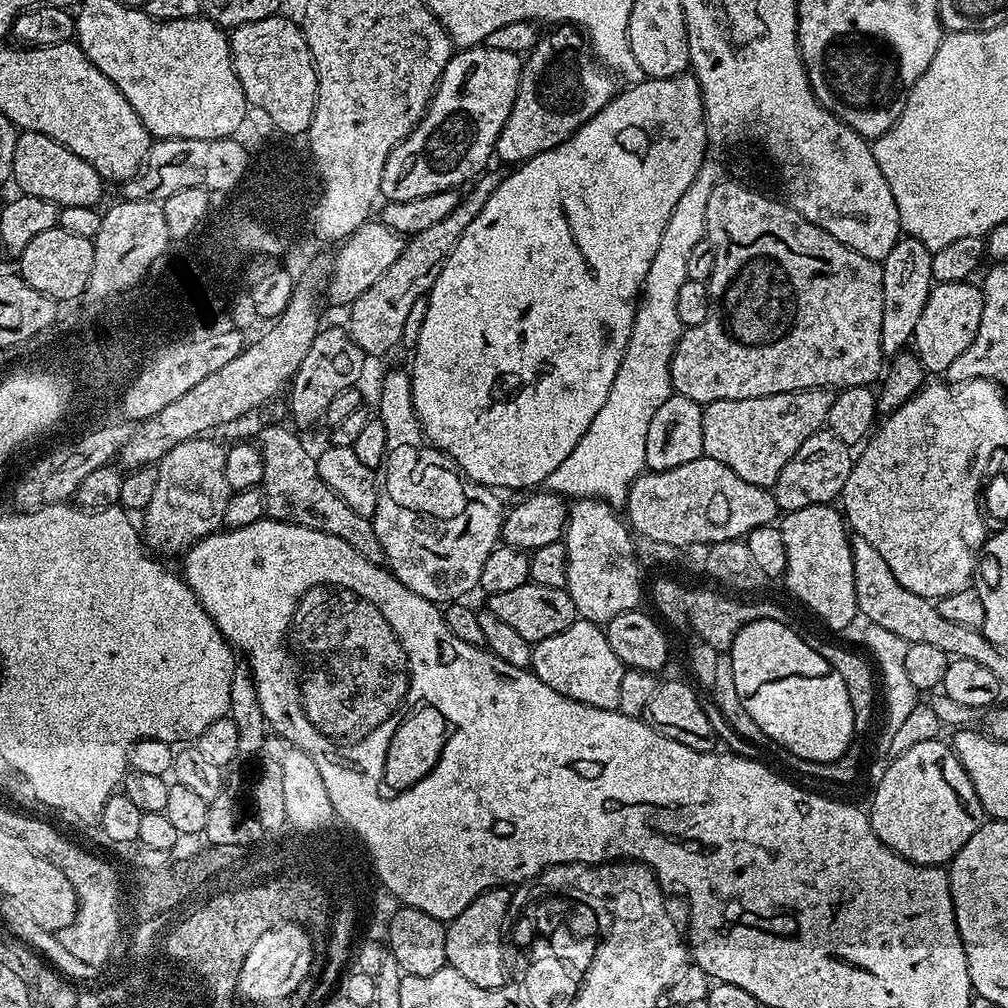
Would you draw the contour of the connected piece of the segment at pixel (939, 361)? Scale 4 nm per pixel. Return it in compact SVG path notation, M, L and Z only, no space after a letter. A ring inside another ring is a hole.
M933 283L922 310L922 318L918 318L918 326L911 338L914 353L925 373L944 373L950 362L954 362L954 358L958 358L958 354L962 354L962 350L974 342L974 334L978 334L978 326L982 322L983 305L984 293L979 283Z

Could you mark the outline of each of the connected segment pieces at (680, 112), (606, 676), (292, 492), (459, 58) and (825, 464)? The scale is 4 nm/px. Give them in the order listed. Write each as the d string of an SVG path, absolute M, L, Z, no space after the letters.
M681 74L661 80L644 78L629 84L632 85L625 92L624 89L617 91L609 104L598 110L598 114L594 114L594 118L590 118L590 122L581 126L566 142L525 160L523 164L513 167L509 176L501 179L498 190L490 194L478 218L474 218L474 222L466 226L462 238L458 238L426 297L428 309L420 324L416 357L410 367L414 410L429 441L445 456L449 456L453 465L476 484L485 484L493 490L535 489L543 485L544 479L554 474L554 470L558 470L566 458L570 458L570 450L574 450L582 434L590 430L590 422L594 422L594 414L602 410L602 402L606 402L610 394L614 374L618 374L618 366L632 333L638 297L650 270L650 262L658 250L658 242L662 242L662 230L666 230L666 222L670 222L670 214L674 214L678 198L686 194L686 186L694 182L694 174L698 174L706 158L704 147L709 147L710 141L708 128L704 124L704 103L695 76Z
M577 618L566 630L537 640L531 647L531 671L546 682L550 690L580 704L589 704L592 708L618 709L618 686L622 686L626 665L620 661L618 654L614 654L614 650L610 650L610 642L601 625Z
M268 428L264 432L264 507L267 515L274 520L287 524L297 524L303 528L313 528L319 532L330 534L334 538L342 538L346 546L354 546L360 559L370 566L385 563L382 542L378 542L378 534L374 534L371 519L362 514L354 514L338 494L334 494L322 482L318 474L316 456L308 453L308 448L288 428Z
M483 46L466 48L450 57L423 118L405 140L393 146L386 158L386 166L382 170L381 197L385 201L422 198L447 188L459 189L459 184L467 185L473 178L479 177L489 167L488 159L493 159L496 139L514 106L521 67L521 57L510 54L510 50L490 50Z
M821 430L806 440L795 452L794 457L782 468L772 493L779 511L793 512L816 504L826 504L835 501L843 493L846 479L854 463L851 447L833 433Z

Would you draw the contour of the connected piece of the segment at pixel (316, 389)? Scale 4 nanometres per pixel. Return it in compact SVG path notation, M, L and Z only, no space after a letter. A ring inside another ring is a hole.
M321 327L314 342L310 342L310 350L306 350L306 358L302 358L302 366L298 366L290 381L287 396L288 408L292 411L291 423L319 425L324 419L326 406L330 406L330 402L334 402L342 390L355 388L365 355L343 327Z

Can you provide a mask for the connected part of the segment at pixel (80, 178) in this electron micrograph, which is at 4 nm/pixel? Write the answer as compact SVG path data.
M21 131L16 138L14 148L14 166L12 167L14 184L20 187L21 193L46 198L57 206L86 206L96 208L104 196L105 181L78 154L71 152L66 146L46 138L46 134Z

